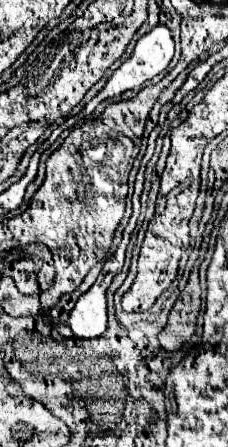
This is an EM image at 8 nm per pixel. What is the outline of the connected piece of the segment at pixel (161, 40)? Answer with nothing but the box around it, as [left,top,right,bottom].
[36,26,173,154]

